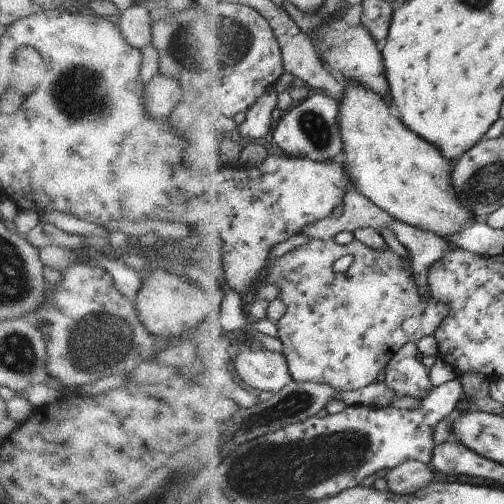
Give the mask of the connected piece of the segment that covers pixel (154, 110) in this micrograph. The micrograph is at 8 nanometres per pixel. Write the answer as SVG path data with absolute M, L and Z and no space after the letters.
M158 72L143 88L146 116L152 120L169 118L172 110L183 99L183 88L170 74L164 76Z

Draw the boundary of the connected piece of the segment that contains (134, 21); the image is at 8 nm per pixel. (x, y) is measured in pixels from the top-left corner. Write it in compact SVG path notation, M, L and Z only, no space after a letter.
M132 4L119 15L119 31L129 46L140 49L150 44L153 20L149 10L140 4Z

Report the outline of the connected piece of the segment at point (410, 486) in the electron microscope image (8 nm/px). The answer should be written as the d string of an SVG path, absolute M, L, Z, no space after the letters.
M410 461L383 474L388 480L390 490L400 492L400 494L412 494L420 490L422 486L434 484L436 482L434 475L429 464L424 461Z

